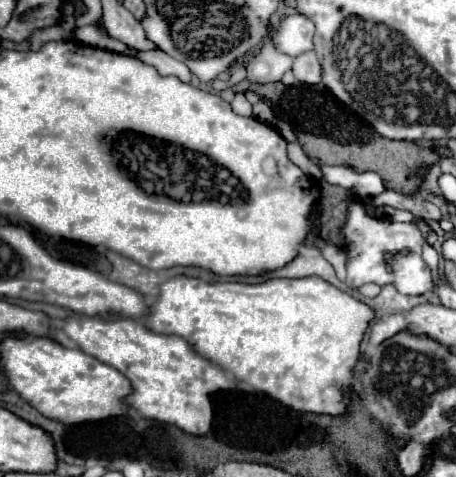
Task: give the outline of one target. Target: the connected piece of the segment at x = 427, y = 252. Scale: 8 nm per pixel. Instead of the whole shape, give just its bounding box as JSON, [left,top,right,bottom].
[422,241,440,271]

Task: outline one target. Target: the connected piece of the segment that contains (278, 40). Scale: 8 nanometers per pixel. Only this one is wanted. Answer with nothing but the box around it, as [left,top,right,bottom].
[268,13,314,57]

